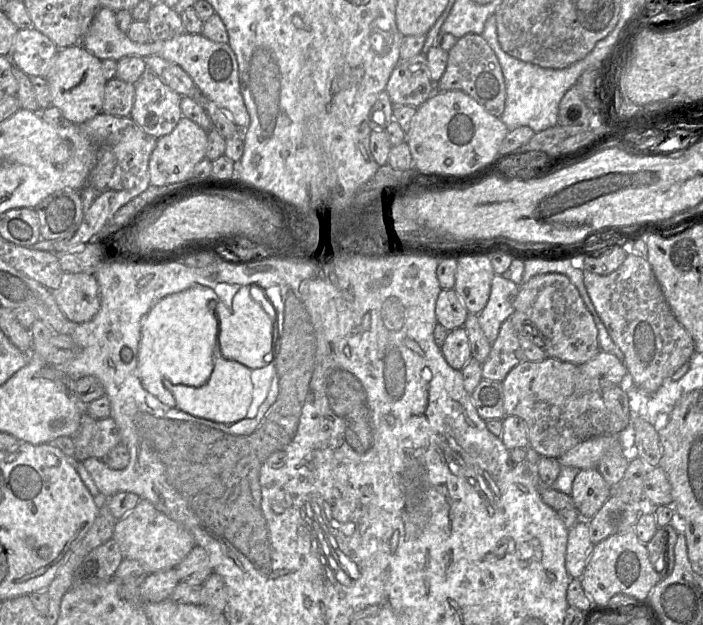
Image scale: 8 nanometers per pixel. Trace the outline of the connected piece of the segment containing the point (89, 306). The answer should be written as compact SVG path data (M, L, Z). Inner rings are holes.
M64 272L59 287L51 291L71 324L90 321L100 310L100 289L93 273Z

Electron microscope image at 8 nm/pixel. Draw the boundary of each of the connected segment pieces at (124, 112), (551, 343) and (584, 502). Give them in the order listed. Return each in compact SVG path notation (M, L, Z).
M113 78L104 89L102 112L119 117L129 116L134 104L135 85Z
M559 273L540 274L519 286L514 301L515 311L525 313L542 334L543 350L548 357L581 365L600 351L598 329L578 289L569 278Z
M597 468L581 469L576 475L571 498L574 507L584 520L590 520L610 495L610 485Z

